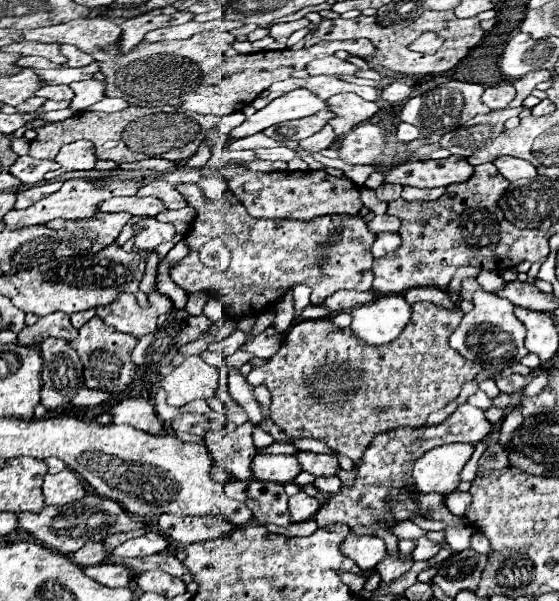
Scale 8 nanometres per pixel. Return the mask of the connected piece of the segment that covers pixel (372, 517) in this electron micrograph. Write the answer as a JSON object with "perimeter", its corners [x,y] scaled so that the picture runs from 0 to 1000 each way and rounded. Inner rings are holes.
{"perimeter":[[[828,672],[818,679],[800,699],[789,705],[760,705],[746,712],[703,712],[699,719],[682,719],[657,742],[649,765],[631,775],[639,795],[628,809],[610,809],[603,822],[596,822],[564,855],[564,869],[571,875],[585,875],[596,869],[614,869],[628,879],[631,889],[671,889],[671,882],[699,882],[707,872],[735,865],[739,859],[760,859],[742,832],[742,802],[735,799],[735,775],[746,762],[764,755],[764,749],[807,739],[807,735],[839,735],[853,739],[878,719],[878,705],[868,696],[868,686]]]}

